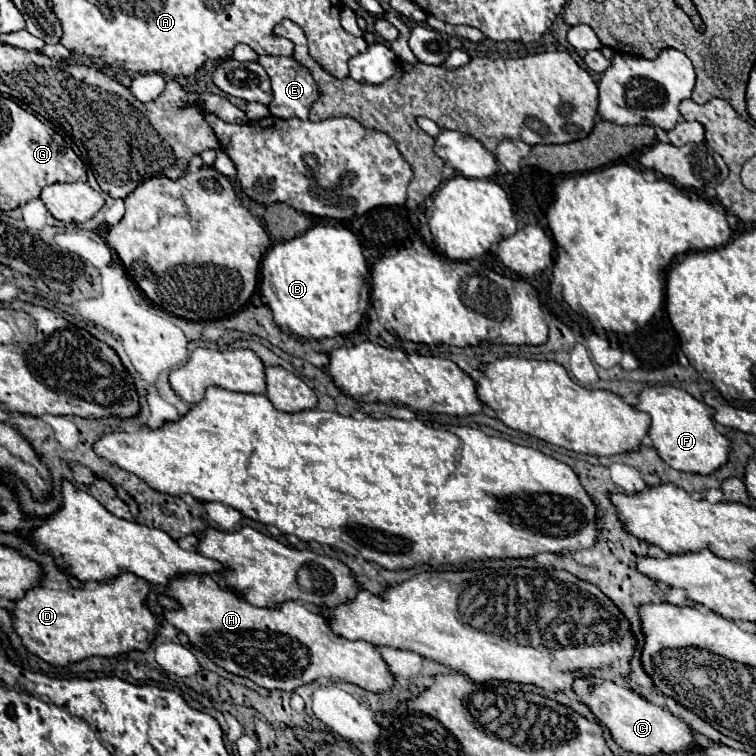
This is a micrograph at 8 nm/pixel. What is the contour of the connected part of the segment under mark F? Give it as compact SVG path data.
M650 386L640 392L640 402L636 410L650 414L652 424L648 436L654 442L660 458L680 472L694 472L694 474L712 474L722 464L726 464L730 454L730 440L720 434L714 426L714 410L690 396L686 390L674 386Z

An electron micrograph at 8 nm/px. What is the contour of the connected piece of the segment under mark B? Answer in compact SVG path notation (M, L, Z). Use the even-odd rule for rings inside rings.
M318 224L298 238L274 244L262 260L260 290L268 300L274 322L286 334L296 334L306 340L334 338L358 330L370 299L370 270L364 260L363 246L346 227Z

